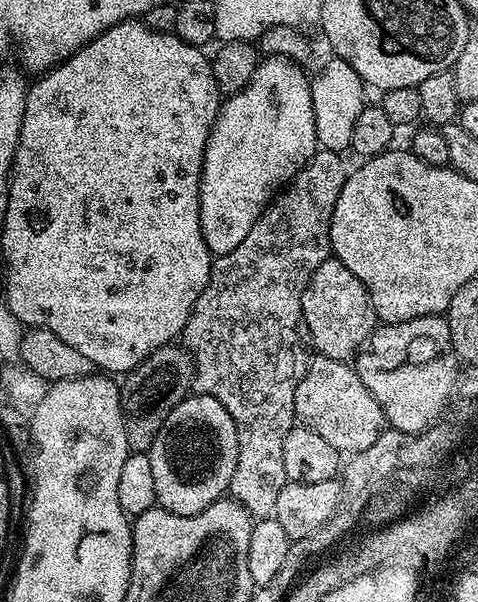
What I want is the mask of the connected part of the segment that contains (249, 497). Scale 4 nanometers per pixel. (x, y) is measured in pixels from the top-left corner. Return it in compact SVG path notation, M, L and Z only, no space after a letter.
M317 149L315 156L304 165L292 178L292 181L268 203L263 214L250 228L250 233L234 252L221 254L212 263L212 275L206 284L206 288L198 296L194 308L184 325L182 335L182 345L192 356L194 367L194 386L199 393L205 394L218 400L218 403L225 406L226 411L233 417L234 424L237 426L237 467L234 468L233 479L230 480L228 490L235 501L241 502L253 519L271 518L275 515L276 505L278 504L278 492L289 482L286 476L286 468L282 464L282 443L286 440L286 432L290 432L294 423L297 421L296 409L294 408L294 392L298 392L298 384L302 376L306 376L308 363L314 357L312 349L312 337L306 328L306 320L302 316L302 292L310 280L310 276L332 254L332 241L328 233L330 232L330 220L334 212L334 204L342 192L342 184L347 180L349 171L344 170L344 162L339 153L334 150Z

